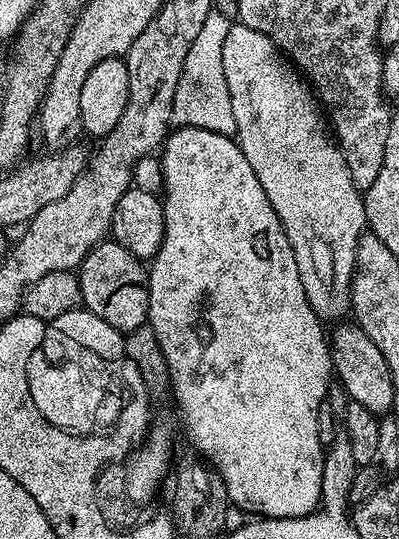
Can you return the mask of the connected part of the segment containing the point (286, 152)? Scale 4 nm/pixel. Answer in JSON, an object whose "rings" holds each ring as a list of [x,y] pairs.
{"rings":[[[235,22],[224,37],[221,52],[224,81],[228,81],[230,90],[228,115],[234,118],[234,127],[238,130],[238,148],[248,157],[248,165],[252,165],[252,173],[256,173],[260,189],[264,189],[272,209],[276,209],[276,217],[280,217],[296,257],[296,269],[300,269],[304,293],[319,319],[329,321],[349,316],[358,242],[368,227],[366,204],[363,192],[352,181],[352,173],[348,173],[348,161],[344,161],[342,148],[332,138],[323,108],[309,82],[264,33]]]}

